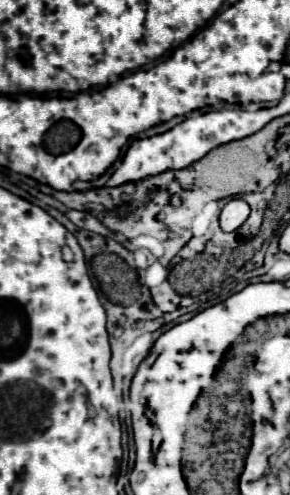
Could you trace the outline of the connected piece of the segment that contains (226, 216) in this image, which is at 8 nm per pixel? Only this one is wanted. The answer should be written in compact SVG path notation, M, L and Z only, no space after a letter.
M231 199L223 211L221 211L221 229L223 231L235 231L241 227L249 217L249 205L243 199Z

